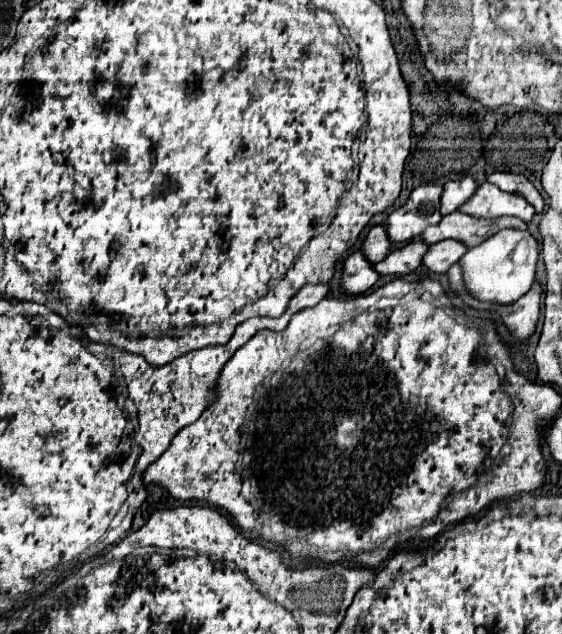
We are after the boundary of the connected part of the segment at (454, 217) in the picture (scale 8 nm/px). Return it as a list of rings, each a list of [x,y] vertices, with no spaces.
[[[456,210],[448,216],[444,216],[440,220],[440,224],[426,228],[418,236],[418,240],[422,240],[424,244],[430,246],[430,244],[436,244],[440,240],[452,238],[452,240],[460,240],[462,244],[466,244],[466,248],[474,248],[504,228],[526,230],[526,222],[520,218],[508,218],[508,216],[494,218],[494,220],[474,218],[474,216],[466,216],[466,214]]]

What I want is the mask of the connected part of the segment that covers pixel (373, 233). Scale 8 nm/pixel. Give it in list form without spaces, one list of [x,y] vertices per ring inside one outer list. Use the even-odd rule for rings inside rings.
[[[372,226],[370,232],[366,234],[360,250],[366,256],[366,260],[370,260],[372,264],[382,260],[390,252],[390,240],[386,236],[384,226]]]

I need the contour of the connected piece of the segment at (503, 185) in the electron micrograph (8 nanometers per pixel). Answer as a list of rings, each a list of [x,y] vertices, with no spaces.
[[[494,172],[488,176],[488,182],[496,184],[500,190],[504,192],[516,192],[522,198],[526,198],[536,212],[542,212],[544,208],[544,200],[540,196],[540,192],[520,174],[510,174],[510,172]]]

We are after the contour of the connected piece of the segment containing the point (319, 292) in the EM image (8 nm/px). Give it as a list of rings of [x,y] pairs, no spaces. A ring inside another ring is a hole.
[[[308,284],[308,286],[300,288],[300,292],[296,292],[296,296],[294,296],[294,298],[290,300],[290,304],[288,304],[286,322],[288,322],[288,318],[292,318],[296,312],[318,304],[326,294],[328,294],[328,286],[326,286],[326,284]]]

